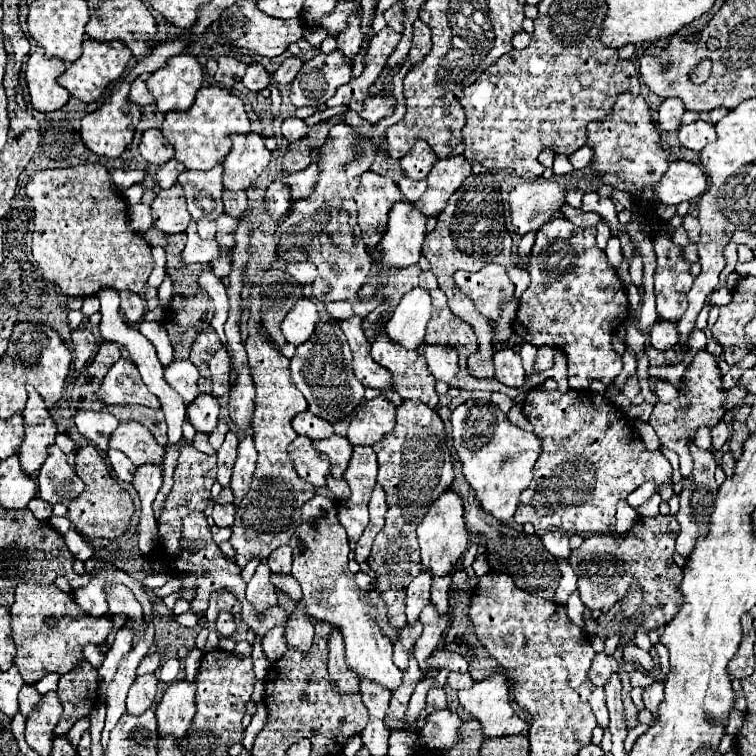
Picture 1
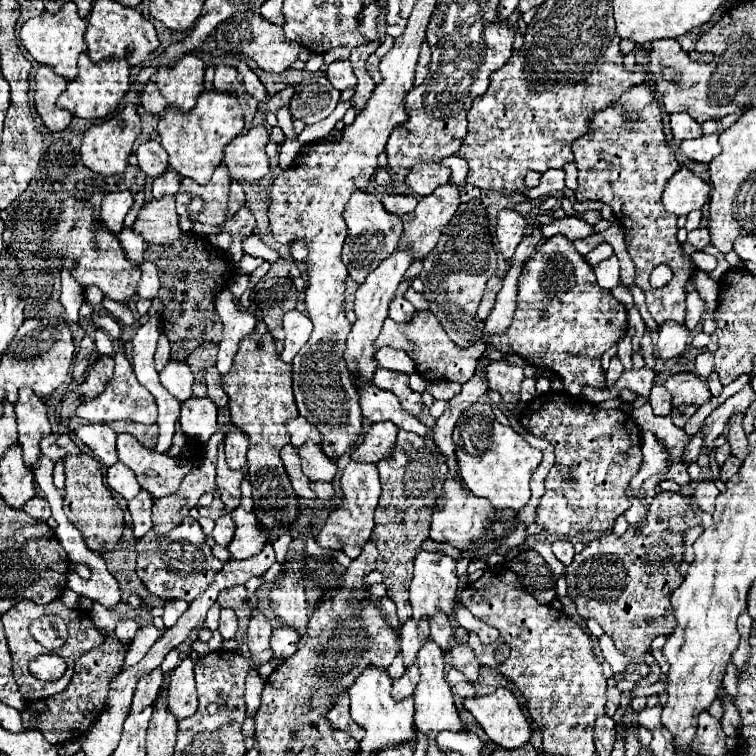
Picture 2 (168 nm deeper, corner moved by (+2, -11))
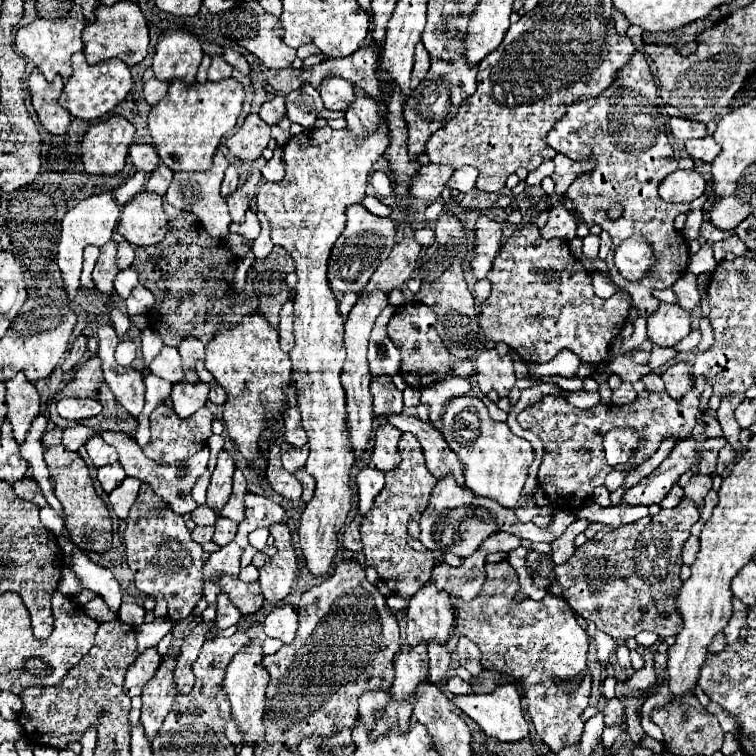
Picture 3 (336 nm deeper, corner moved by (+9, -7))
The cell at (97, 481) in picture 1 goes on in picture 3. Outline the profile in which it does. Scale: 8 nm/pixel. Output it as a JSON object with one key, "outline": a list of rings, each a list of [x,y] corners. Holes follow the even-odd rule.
{"outline":[[[61,444],[59,446],[51,446],[45,450],[43,454],[51,478],[55,480],[53,490],[55,496],[59,498],[63,512],[65,512],[65,530],[69,540],[85,552],[105,552],[111,548],[111,518],[109,518],[109,510],[105,506],[105,502],[97,496],[93,482],[89,478],[89,470],[83,462],[83,458],[77,452],[65,450]]]}

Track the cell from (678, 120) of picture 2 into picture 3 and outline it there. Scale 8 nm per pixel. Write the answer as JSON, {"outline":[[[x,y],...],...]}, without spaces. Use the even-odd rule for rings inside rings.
{"outline":[[[671,118],[669,128],[671,128],[671,134],[679,140],[691,140],[691,138],[705,138],[707,136],[707,128],[703,122]]]}

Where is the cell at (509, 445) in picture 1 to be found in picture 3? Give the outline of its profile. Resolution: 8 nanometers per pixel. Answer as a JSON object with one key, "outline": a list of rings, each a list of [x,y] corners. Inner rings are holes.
{"outline":[[[471,396],[449,400],[445,414],[441,416],[441,434],[447,440],[449,448],[465,464],[467,488],[471,488],[477,496],[497,500],[505,508],[515,508],[527,478],[527,468],[533,462],[531,444],[515,436],[505,422],[491,420],[485,404],[479,398]]]}

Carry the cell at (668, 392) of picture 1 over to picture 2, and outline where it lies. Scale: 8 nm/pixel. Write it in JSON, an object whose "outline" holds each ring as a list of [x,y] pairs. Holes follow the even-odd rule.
{"outline":[[[652,386],[652,392],[650,392],[650,398],[648,398],[654,414],[658,416],[664,416],[664,414],[670,414],[672,410],[672,404],[670,404],[670,394],[666,392],[664,386]]]}

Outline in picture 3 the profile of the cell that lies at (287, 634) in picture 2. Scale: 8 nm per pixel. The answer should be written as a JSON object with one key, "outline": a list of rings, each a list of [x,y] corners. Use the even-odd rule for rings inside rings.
{"outline":[[[277,604],[265,618],[263,630],[269,638],[277,638],[283,644],[291,644],[297,632],[297,612],[293,604]]]}

